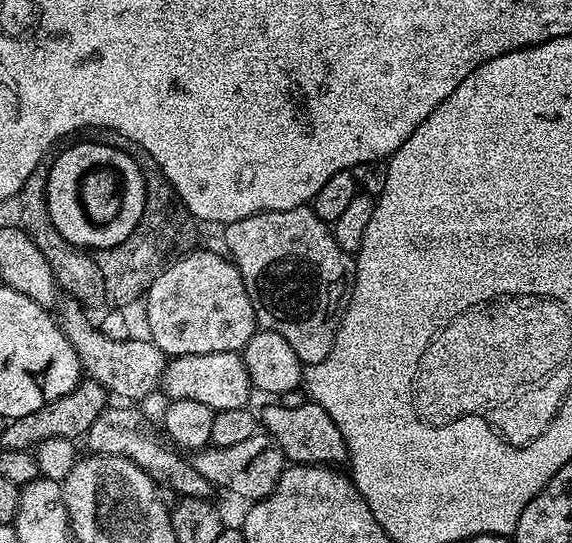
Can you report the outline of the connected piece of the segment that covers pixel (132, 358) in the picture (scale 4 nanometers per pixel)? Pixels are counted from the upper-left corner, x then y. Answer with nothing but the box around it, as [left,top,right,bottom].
[60,299,167,403]

